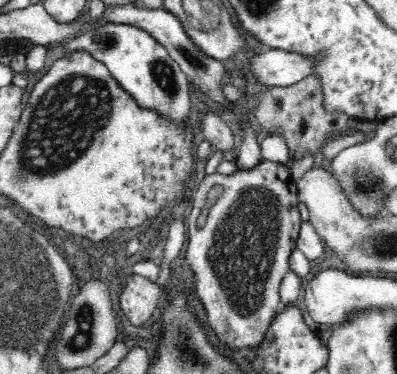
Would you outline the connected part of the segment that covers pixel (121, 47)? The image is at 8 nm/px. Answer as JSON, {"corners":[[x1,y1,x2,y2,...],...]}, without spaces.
{"corners":[[103,23,95,25,92,31,75,37,75,40,69,40,64,49,68,54,78,50,86,51,94,56,95,60,106,64,113,78,131,93,143,108,154,108,159,114,166,114,176,122,181,122,187,116,191,106,190,79,159,39,151,36,147,30,131,24]]}

